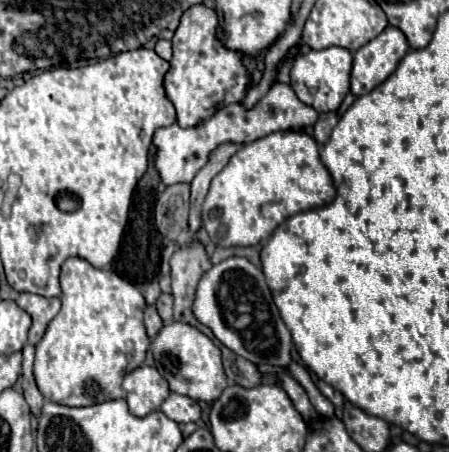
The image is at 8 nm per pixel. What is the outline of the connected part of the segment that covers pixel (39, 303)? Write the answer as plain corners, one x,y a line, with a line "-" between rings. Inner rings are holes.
22,292
16,300
16,304
26,310
32,318
32,326
28,332
28,344
36,346
40,342
40,338
46,332
48,322
58,314
60,310
60,300
58,298
44,298
38,294
30,294
30,292

